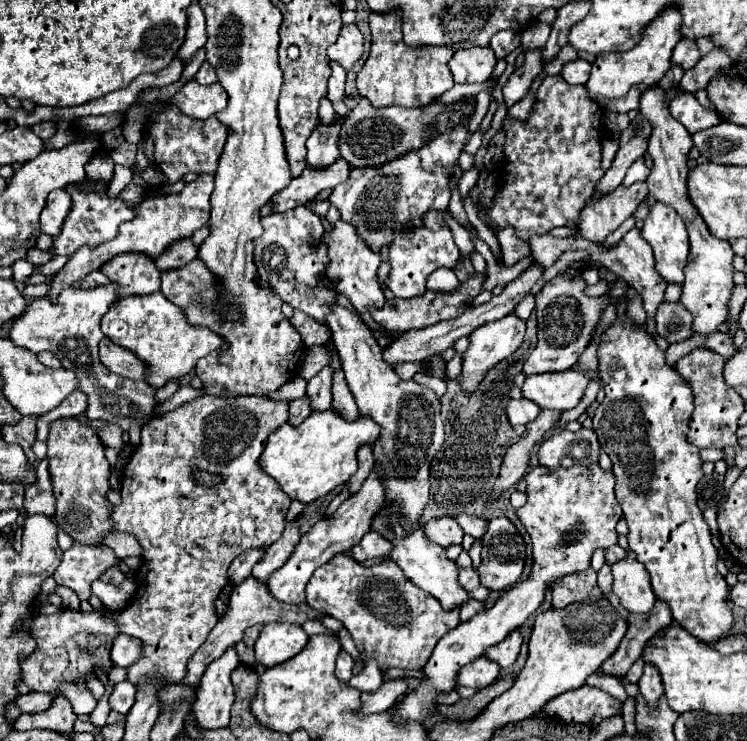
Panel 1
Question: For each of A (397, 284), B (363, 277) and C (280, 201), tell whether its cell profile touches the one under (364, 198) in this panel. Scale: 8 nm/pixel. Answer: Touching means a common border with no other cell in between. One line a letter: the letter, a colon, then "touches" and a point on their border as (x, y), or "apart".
A: touches (397, 233)
B: touches (359, 235)
C: touches (344, 180)

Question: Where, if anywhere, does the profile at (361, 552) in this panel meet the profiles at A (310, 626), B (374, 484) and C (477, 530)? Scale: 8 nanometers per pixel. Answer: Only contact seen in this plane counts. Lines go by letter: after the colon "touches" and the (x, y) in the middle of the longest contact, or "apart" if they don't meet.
A: apart
B: touches (361, 538)
C: apart

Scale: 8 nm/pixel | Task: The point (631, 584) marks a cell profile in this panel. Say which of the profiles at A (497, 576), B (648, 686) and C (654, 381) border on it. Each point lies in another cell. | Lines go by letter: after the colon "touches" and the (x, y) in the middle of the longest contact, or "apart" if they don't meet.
A: apart
B: apart
C: touches (645, 570)

